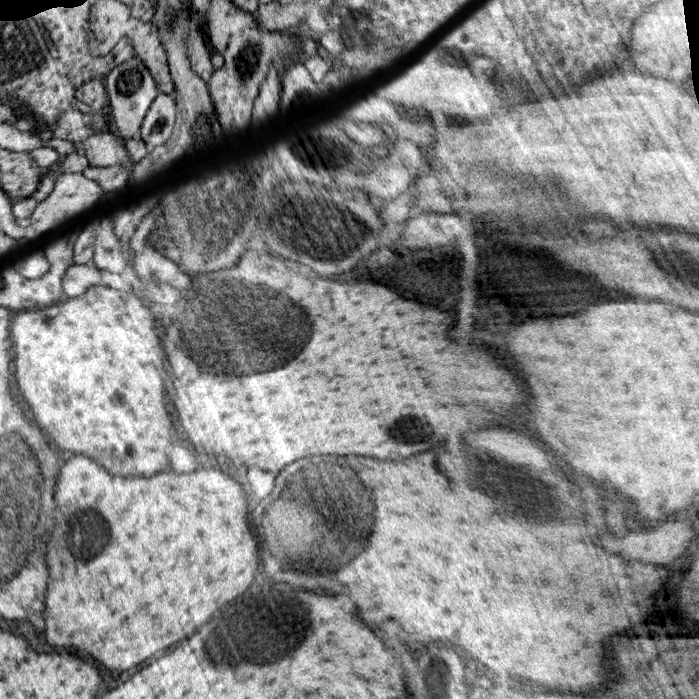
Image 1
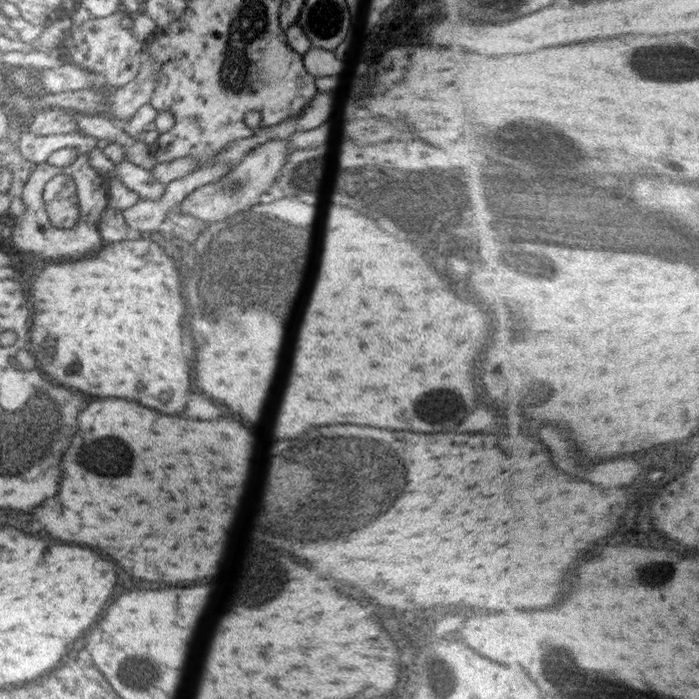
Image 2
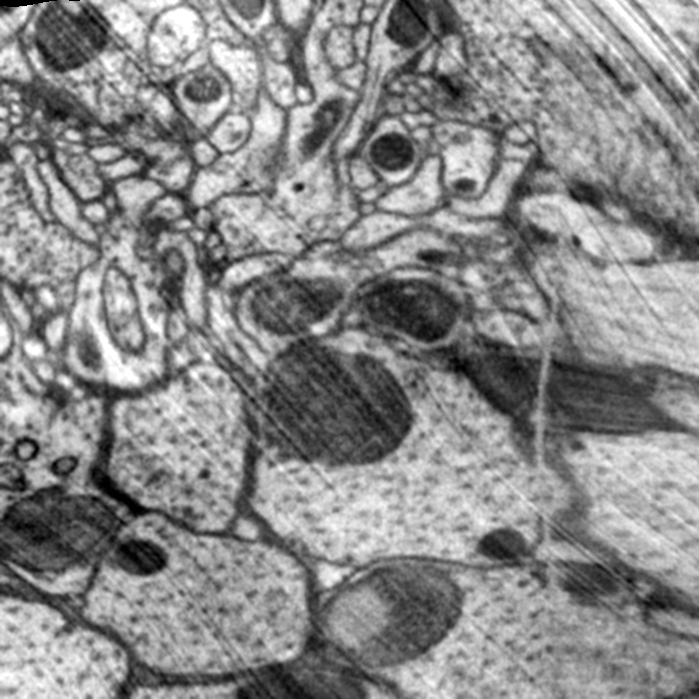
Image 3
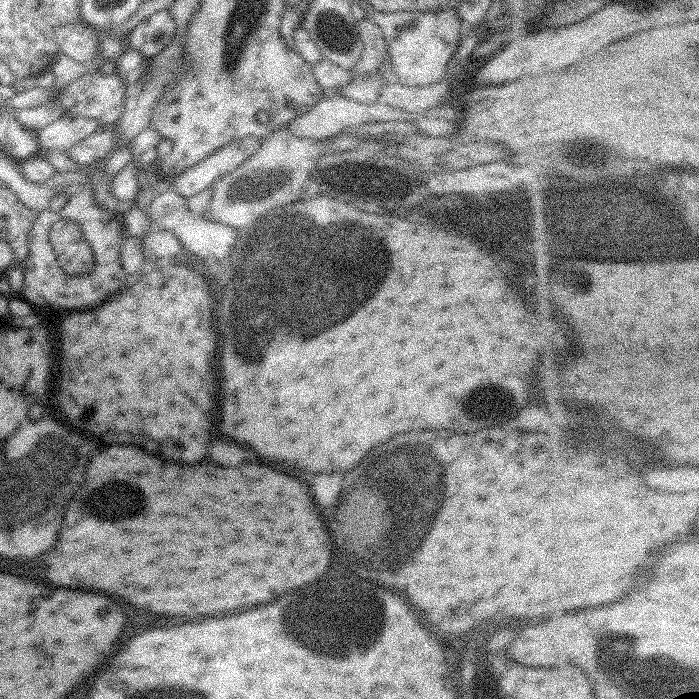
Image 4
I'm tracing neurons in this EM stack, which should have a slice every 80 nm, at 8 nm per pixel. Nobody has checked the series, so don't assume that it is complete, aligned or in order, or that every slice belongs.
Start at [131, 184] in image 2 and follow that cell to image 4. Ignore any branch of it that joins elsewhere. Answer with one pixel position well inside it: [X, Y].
[171, 211]

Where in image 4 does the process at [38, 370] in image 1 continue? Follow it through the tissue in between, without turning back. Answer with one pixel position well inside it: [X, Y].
[141, 372]

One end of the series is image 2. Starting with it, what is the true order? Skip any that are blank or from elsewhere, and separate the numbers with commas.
2, 4, 3, 1

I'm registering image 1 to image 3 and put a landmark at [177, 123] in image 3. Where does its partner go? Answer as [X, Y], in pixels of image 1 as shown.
[110, 119]

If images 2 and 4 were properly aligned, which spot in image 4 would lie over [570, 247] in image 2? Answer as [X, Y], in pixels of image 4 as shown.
[601, 261]

